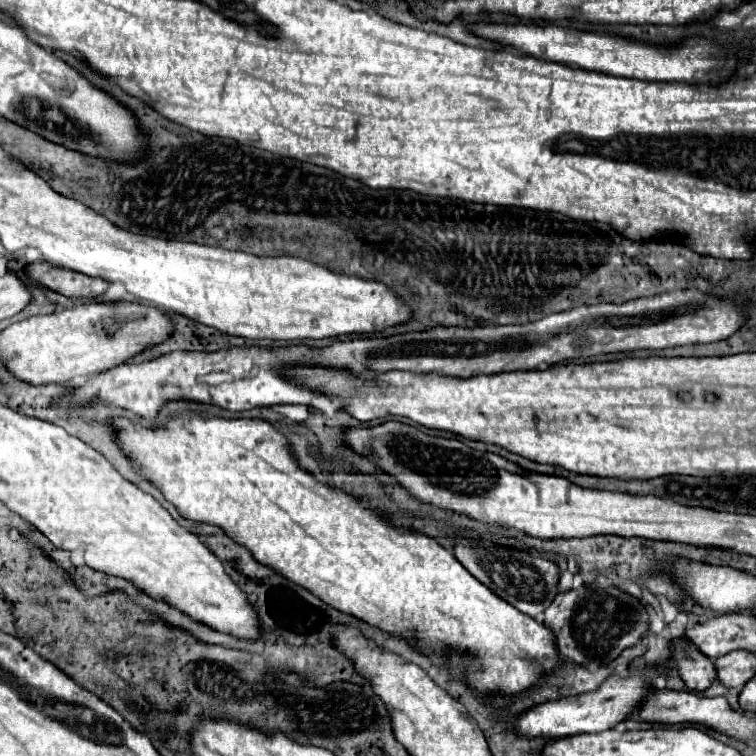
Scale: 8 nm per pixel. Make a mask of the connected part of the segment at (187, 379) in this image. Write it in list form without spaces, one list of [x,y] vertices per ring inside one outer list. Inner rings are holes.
[[[672,291],[656,297],[640,297],[626,301],[622,305],[600,303],[588,307],[574,307],[564,313],[548,315],[540,321],[526,325],[494,325],[494,327],[430,327],[428,331],[412,331],[390,337],[364,337],[352,341],[336,341],[328,347],[308,347],[308,345],[288,345],[288,347],[230,347],[220,351],[172,351],[158,359],[140,363],[140,365],[116,365],[108,371],[98,373],[78,387],[70,387],[70,391],[62,393],[54,405],[64,411],[72,411],[76,405],[100,401],[104,405],[122,407],[150,423],[156,421],[160,409],[170,401],[194,401],[202,405],[214,405],[226,409],[230,413],[240,413],[254,407],[274,405],[274,403],[300,403],[310,407],[316,397],[328,397],[326,393],[318,393],[316,389],[292,383],[284,371],[290,367],[322,367],[334,371],[346,371],[354,377],[376,379],[388,371],[408,371],[416,375],[436,373],[442,377],[468,379],[476,375],[496,375],[504,371],[520,371],[520,369],[540,369],[554,365],[564,359],[592,357],[600,353],[618,353],[618,351],[634,351],[634,349],[664,349],[676,345],[692,345],[692,343],[712,343],[730,337],[742,325],[744,313],[732,301],[720,301],[716,297],[702,295],[700,291]],[[368,365],[380,365],[382,371],[370,369]]]

